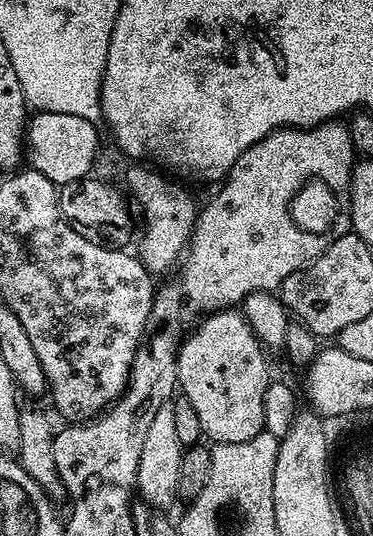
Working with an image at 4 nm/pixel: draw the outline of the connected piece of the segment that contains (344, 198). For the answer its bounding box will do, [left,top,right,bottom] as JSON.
[54,121,354,507]

